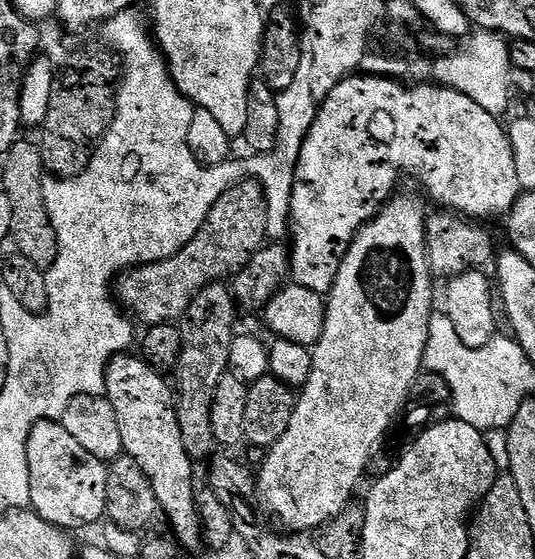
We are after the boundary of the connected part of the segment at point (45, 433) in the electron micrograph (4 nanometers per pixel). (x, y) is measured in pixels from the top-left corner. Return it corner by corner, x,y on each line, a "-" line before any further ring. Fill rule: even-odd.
60,421
37,422
31,428
27,440
27,464
29,465
29,506
53,526
73,532
76,526
89,526
106,517
107,466
96,459
70,435

